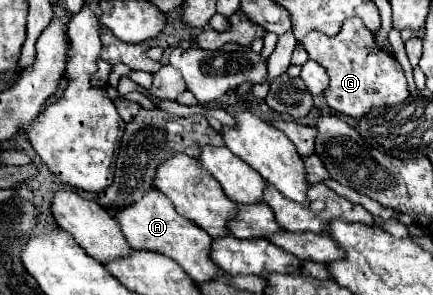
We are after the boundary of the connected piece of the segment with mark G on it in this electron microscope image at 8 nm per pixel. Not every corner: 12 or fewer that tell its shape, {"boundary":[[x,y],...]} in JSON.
{"boundary":[[350,18],[302,46],[330,76],[328,106],[362,118],[402,104],[402,66]]}

